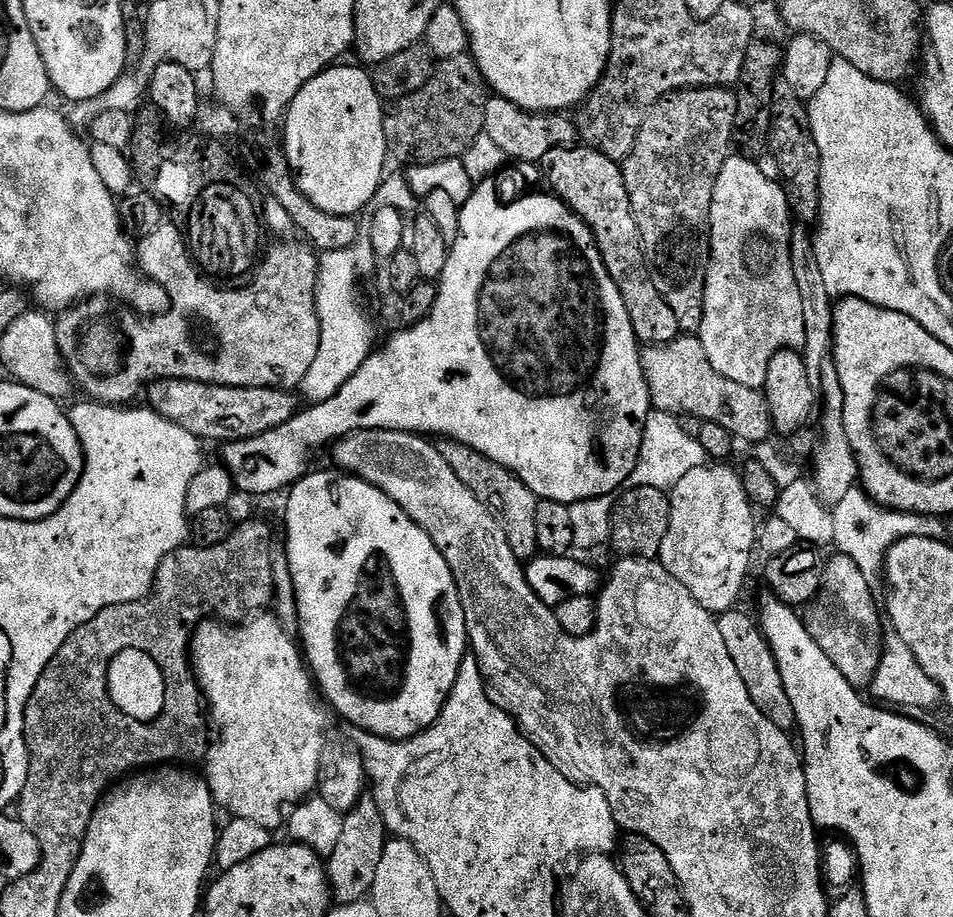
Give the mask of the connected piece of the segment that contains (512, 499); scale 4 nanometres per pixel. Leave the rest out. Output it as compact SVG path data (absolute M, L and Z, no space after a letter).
M441 439L438 444L442 458L446 458L450 470L458 474L458 482L490 510L490 514L498 522L502 534L506 534L506 542L510 542L510 550L522 562L530 562L540 552L538 546L538 522L536 521L536 505L538 498L532 493L520 479L510 470L498 466L490 458L478 454L470 446L460 444L457 440Z

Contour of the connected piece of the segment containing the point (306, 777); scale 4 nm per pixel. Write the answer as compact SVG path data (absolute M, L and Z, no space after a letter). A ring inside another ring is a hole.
M257 614L235 626L227 622L205 622L192 633L192 642L190 645L190 663L193 672L196 673L196 683L200 685L200 691L206 701L207 715L210 717L214 728L214 723L216 723L216 728L220 731L220 741L217 739L211 745L206 759L206 766L208 766L206 779L208 789L212 792L212 799L216 801L223 811L225 808L229 812L227 814L229 817L245 820L246 822L258 822L258 826L269 830L276 830L279 824L281 827L285 823L286 809L289 806L295 806L309 799L317 791L322 765L326 759L326 753L324 753L324 735L328 732L329 709L322 703L321 697L314 687L313 677L306 667L305 657L302 655L297 641L293 637L292 641L288 637L287 630L284 628L287 627L272 614Z

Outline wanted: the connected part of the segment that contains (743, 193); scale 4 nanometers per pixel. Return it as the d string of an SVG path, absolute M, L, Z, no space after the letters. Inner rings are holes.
M739 154L729 155L714 186L710 226L712 257L706 274L704 313L698 335L702 346L706 346L710 366L714 366L722 378L730 378L730 382L738 382L738 386L763 389L770 358L784 348L800 350L806 342L801 297L794 283L794 262L790 262L794 217L788 208L783 187L762 175L755 159Z

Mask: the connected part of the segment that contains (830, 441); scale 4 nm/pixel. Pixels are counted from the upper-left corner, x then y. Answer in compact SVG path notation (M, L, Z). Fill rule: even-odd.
M829 356L824 359L818 386L822 395L822 411L820 416L820 445L816 448L816 457L812 460L811 483L816 489L818 498L824 504L835 506L842 502L851 488L857 487L860 467L856 454L850 446L850 438L846 438L845 395L842 394L841 378L838 375L837 364ZM824 408L824 413L823 412Z

